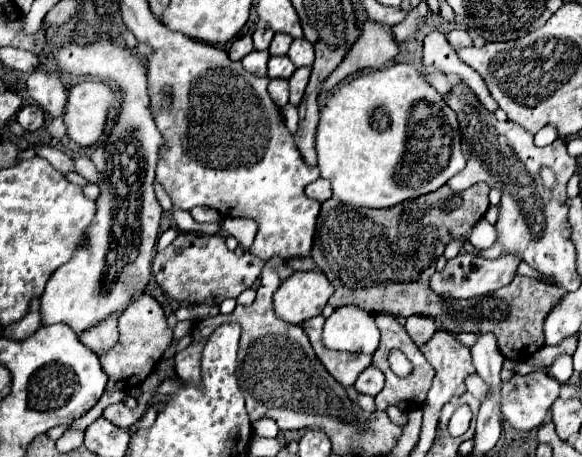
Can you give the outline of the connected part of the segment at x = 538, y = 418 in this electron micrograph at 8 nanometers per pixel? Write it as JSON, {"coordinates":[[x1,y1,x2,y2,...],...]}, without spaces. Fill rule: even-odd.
{"coordinates":[[537,370,537,372,525,374,525,376,515,374,509,382,503,382,503,408,501,408,503,418,517,430,539,428,545,420,547,410,557,400,559,388,561,388,561,384,553,376,549,376,545,370]]}

